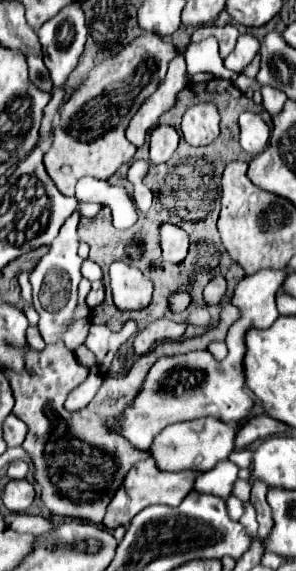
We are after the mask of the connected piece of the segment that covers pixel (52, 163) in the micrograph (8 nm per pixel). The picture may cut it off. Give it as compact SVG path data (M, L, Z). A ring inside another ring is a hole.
M147 32L145 36L137 36L129 44L115 46L103 62L99 62L95 68L91 68L85 82L79 84L71 92L69 100L59 110L59 120L53 126L53 144L51 144L49 152L43 156L47 174L51 176L51 180L63 194L75 194L75 184L83 176L107 180L123 162L133 158L137 148L125 140L125 128L127 128L129 120L135 116L135 112L139 110L139 106L147 100L147 96L153 94L153 90L165 80L167 64L177 54L179 52L173 42L167 42L161 36Z

